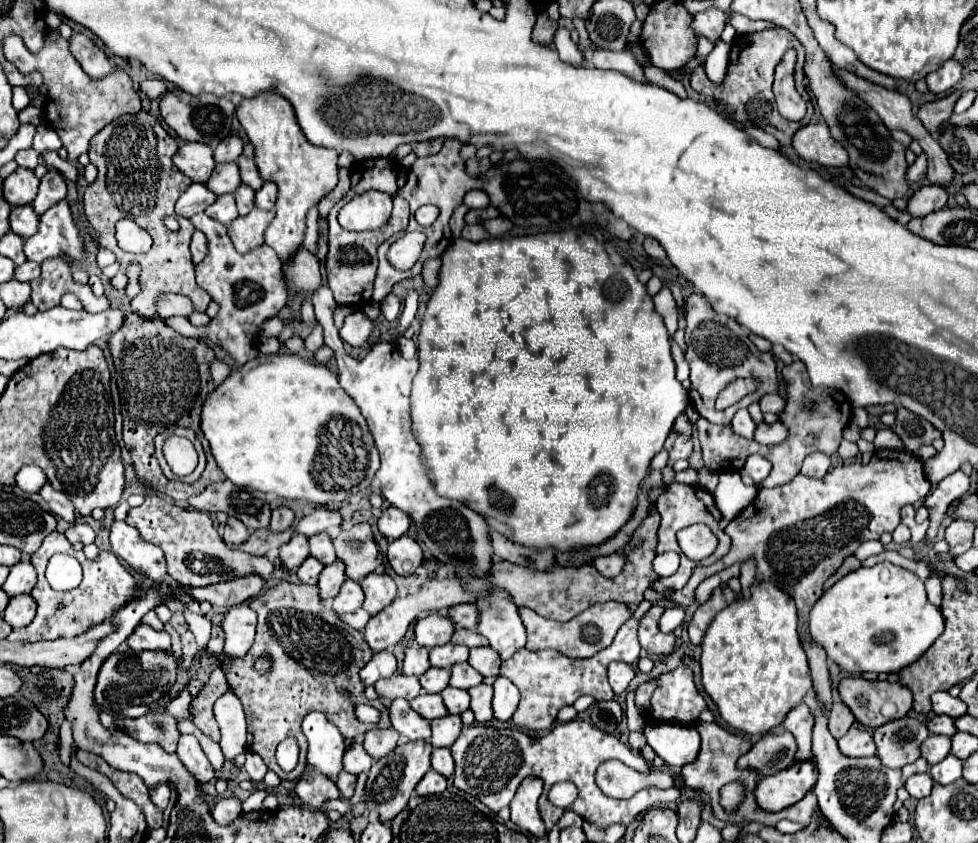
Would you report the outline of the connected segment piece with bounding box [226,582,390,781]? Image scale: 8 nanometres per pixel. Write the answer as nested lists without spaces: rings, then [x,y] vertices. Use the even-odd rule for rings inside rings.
[[[278,582],[262,590],[260,596],[250,602],[250,608],[258,614],[256,640],[242,658],[230,658],[226,680],[244,706],[248,722],[246,748],[260,754],[266,766],[282,781],[298,780],[300,776],[294,778],[296,770],[292,770],[292,778],[286,778],[288,774],[280,770],[274,758],[276,746],[290,736],[296,738],[300,746],[298,766],[302,766],[302,770],[306,768],[306,738],[300,724],[308,712],[322,712],[344,738],[362,736],[374,726],[390,728],[388,708],[380,700],[372,702],[372,706],[380,710],[378,724],[362,724],[356,720],[356,704],[368,704],[358,672],[372,658],[372,650],[358,630],[344,624],[334,610],[320,602],[318,586]],[[260,656],[268,656],[272,662],[266,674],[254,668]]]

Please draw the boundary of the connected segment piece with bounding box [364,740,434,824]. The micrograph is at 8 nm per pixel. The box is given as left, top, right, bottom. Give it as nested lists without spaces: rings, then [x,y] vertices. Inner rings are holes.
[[[416,740],[416,742],[408,742],[404,746],[398,746],[392,754],[376,760],[368,772],[368,780],[366,780],[366,808],[378,812],[378,818],[382,824],[390,824],[394,816],[398,816],[406,804],[410,794],[414,792],[416,784],[422,780],[422,776],[430,770],[430,754],[432,754],[432,744],[426,740]]]

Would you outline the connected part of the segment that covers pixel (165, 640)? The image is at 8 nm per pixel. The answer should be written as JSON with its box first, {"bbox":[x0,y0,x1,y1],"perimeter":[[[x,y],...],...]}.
{"bbox":[128,624,172,652],"perimeter":[[[138,624],[134,634],[128,638],[128,646],[134,652],[142,652],[142,650],[162,650],[162,652],[172,652],[172,644],[170,644],[170,636],[168,632],[156,632],[154,628],[146,626],[146,624]]]}

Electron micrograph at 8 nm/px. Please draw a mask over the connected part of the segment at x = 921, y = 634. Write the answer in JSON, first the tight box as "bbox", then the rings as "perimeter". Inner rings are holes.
{"bbox":[810,562,942,676],"perimeter":[[[880,562],[872,568],[862,566],[850,572],[848,576],[838,580],[830,590],[826,590],[824,596],[810,610],[810,634],[814,642],[824,646],[828,658],[854,676],[860,676],[860,672],[866,670],[876,674],[890,674],[906,668],[932,646],[932,642],[942,634],[942,630],[942,612],[928,602],[924,582],[914,572],[894,566],[892,562]]]}

